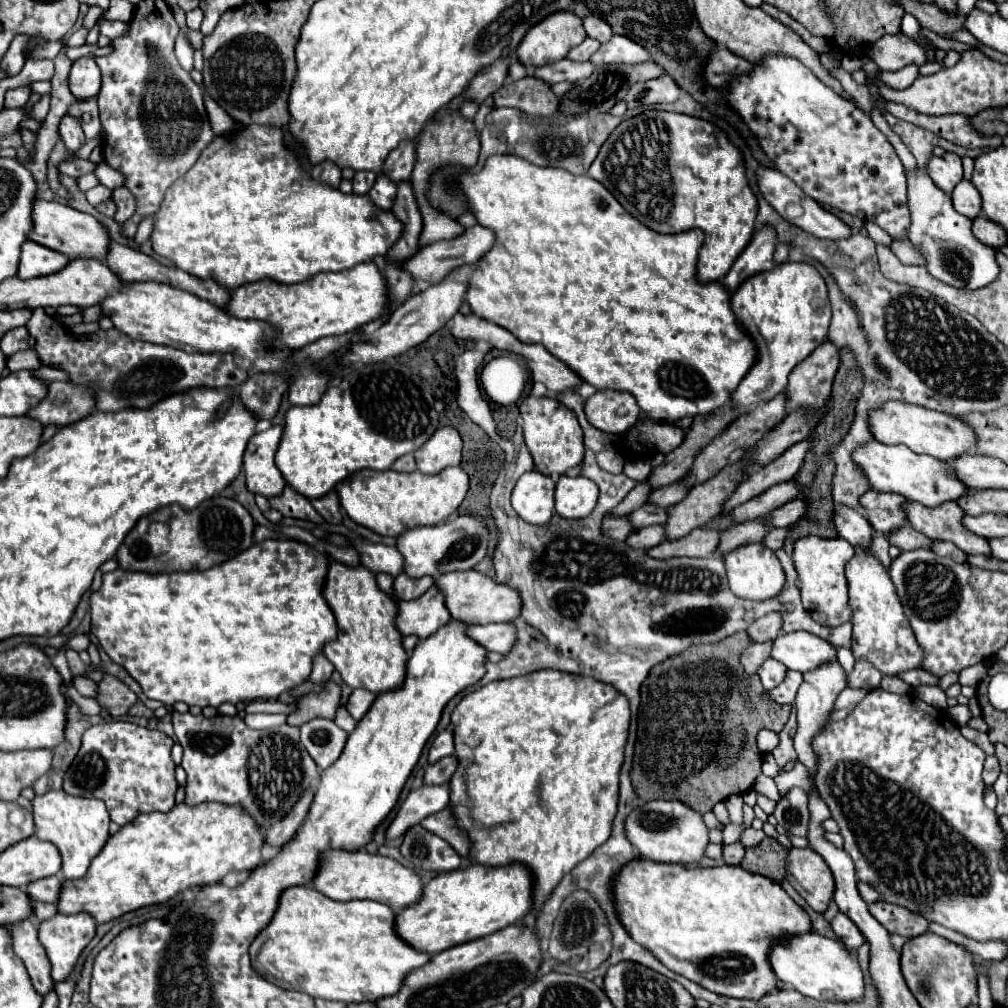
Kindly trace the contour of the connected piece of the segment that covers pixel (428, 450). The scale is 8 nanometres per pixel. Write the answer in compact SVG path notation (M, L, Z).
M439 428L417 452L417 470L423 474L439 474L447 466L457 466L461 462L463 442L455 428Z

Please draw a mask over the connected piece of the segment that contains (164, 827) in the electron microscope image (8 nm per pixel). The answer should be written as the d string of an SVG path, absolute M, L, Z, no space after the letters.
M207 802L191 808L187 804L179 804L167 814L161 812L141 814L137 816L137 820L125 824L119 832L109 836L107 844L91 860L91 866L81 880L65 880L61 884L57 912L59 914L87 912L95 918L97 924L105 924L137 908L167 902L169 898L187 888L221 882L229 872L255 870L257 864L261 862L261 846L263 832L257 828L253 818L247 816L239 806Z

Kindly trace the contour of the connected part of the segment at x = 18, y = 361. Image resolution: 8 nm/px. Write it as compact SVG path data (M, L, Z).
M29 348L25 352L17 352L17 354L13 354L7 360L7 368L11 372L17 372L17 370L35 370L39 366L41 366L41 362L39 362L39 358L37 358L37 354L35 354L33 348Z

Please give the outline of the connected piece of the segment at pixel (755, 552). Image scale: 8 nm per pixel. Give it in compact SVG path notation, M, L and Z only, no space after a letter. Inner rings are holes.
M761 542L741 546L741 548L733 550L731 554L727 554L725 566L727 566L727 578L729 578L729 586L731 586L733 594L743 600L755 600L755 602L771 600L771 598L779 596L785 586L785 574L783 574L783 568L781 568L777 556L769 548L765 548Z

